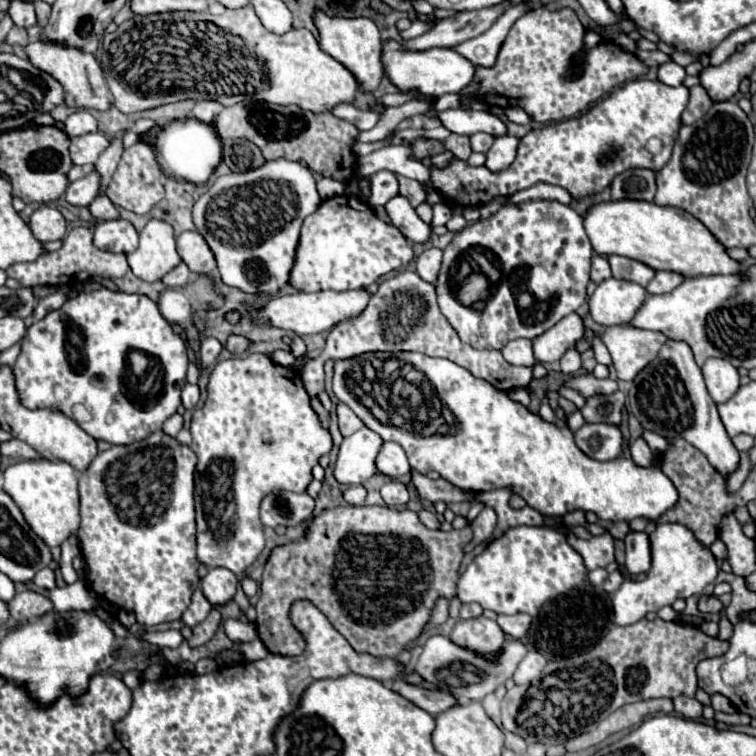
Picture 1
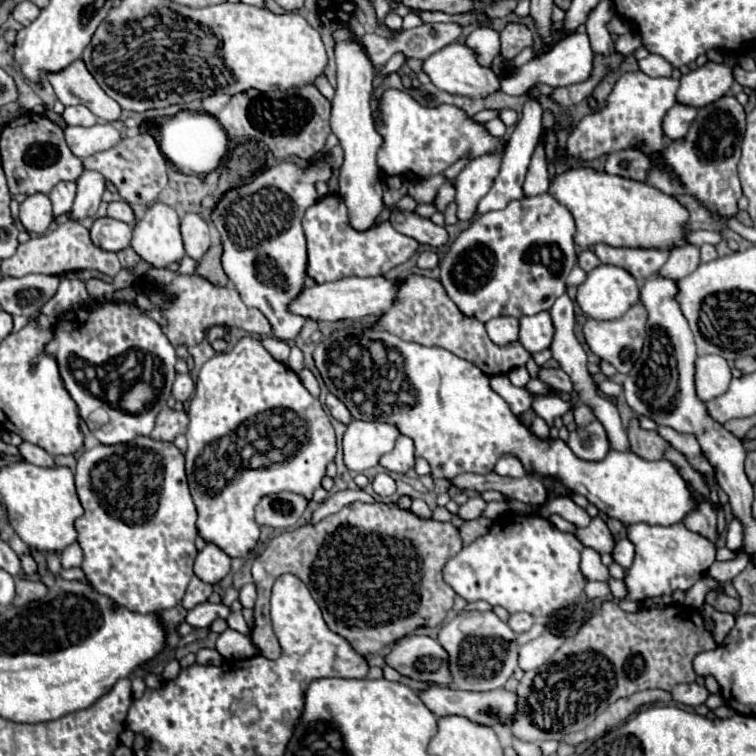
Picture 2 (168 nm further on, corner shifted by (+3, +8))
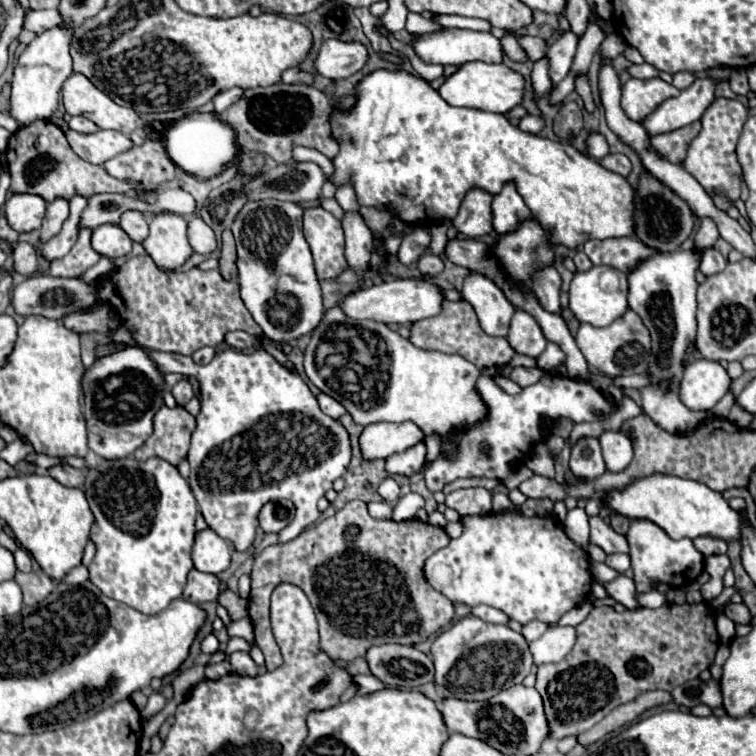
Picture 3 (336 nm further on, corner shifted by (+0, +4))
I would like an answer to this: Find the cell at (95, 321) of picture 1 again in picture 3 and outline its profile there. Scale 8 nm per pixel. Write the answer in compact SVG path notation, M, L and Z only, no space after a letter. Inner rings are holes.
M125 346L97 358L95 364L87 368L81 378L81 390L85 398L89 448L101 458L119 460L133 454L153 434L153 416L163 406L167 386L163 372L143 346ZM111 376L117 376L115 384L111 384Z

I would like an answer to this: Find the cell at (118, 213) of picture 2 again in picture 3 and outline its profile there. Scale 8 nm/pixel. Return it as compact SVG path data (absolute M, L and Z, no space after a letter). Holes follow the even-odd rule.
M125 210L121 214L121 220L119 220L119 226L129 234L129 238L133 242L143 242L145 236L147 236L147 220L141 212L137 210Z

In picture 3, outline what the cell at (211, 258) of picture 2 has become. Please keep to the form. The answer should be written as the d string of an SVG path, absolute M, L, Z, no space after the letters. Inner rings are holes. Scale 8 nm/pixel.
M229 230L223 232L223 244L221 244L221 256L219 256L219 272L225 280L235 282L237 280L237 266L235 266L235 240Z

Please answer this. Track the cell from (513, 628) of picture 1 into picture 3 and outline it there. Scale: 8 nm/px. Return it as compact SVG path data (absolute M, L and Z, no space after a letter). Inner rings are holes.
M531 620L529 624L525 624L525 626L523 626L521 634L525 636L525 640L527 640L527 642L533 642L533 640L537 640L545 630L547 630L547 624L545 624L545 622Z

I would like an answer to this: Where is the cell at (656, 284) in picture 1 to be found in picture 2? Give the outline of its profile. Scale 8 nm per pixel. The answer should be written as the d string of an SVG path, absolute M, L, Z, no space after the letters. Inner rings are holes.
M684 244L672 250L668 262L660 268L660 274L680 280L690 272L694 272L698 264L700 264L700 248L694 244Z

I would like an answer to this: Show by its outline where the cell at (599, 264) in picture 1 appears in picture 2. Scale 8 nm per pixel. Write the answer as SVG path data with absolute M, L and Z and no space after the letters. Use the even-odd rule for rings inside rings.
M582 250L582 252L578 254L578 266L580 266L582 270L590 272L590 270L596 268L598 264L600 264L600 260L596 258L596 254L594 254L592 250Z

